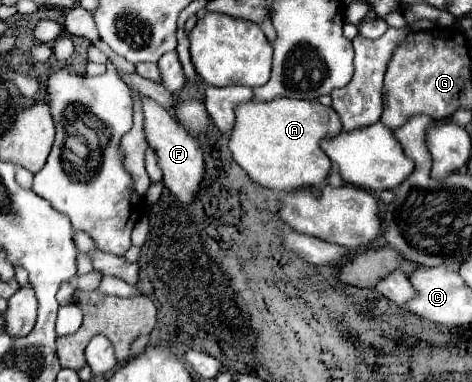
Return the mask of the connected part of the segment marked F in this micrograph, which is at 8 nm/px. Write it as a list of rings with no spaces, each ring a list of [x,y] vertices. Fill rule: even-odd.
[[[139,93],[141,99],[141,109],[143,109],[143,131],[145,131],[145,139],[149,143],[149,147],[155,151],[157,155],[157,165],[163,171],[163,183],[165,187],[181,201],[189,203],[195,199],[197,189],[201,185],[203,173],[205,173],[205,165],[203,165],[203,151],[199,147],[199,143],[195,141],[195,137],[189,135],[189,131],[185,131],[177,119],[173,119],[173,115],[169,111],[165,111],[157,101],[145,97]]]

